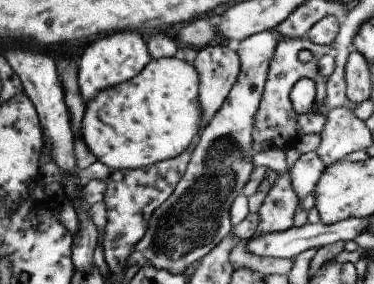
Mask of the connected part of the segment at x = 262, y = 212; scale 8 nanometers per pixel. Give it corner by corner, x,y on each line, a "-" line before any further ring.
295,148
285,151
287,171
283,175
278,175
273,186
267,191
258,208
259,221
257,221
257,227
252,237
285,231
292,226
293,215
297,205
300,205
300,201
289,185
288,171
299,156
299,151

